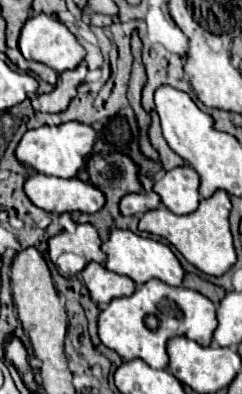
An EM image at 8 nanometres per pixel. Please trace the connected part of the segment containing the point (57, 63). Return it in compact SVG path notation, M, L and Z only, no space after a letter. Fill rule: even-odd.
M33 16L25 22L19 36L19 50L27 60L47 64L55 72L73 70L85 58L85 48L51 16Z

